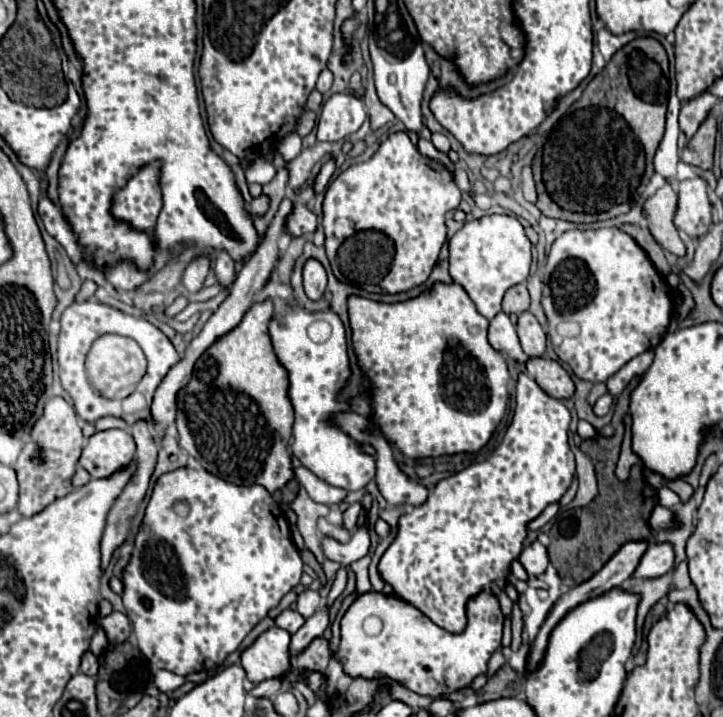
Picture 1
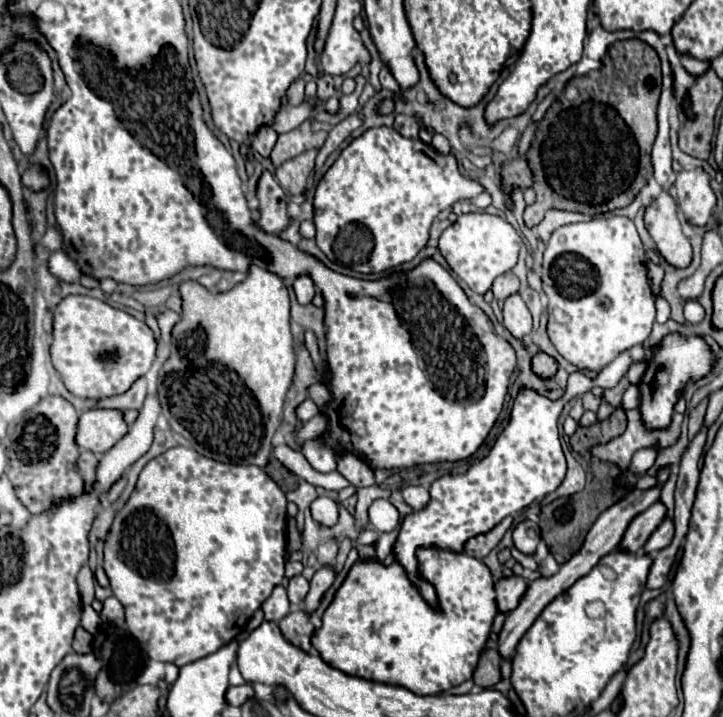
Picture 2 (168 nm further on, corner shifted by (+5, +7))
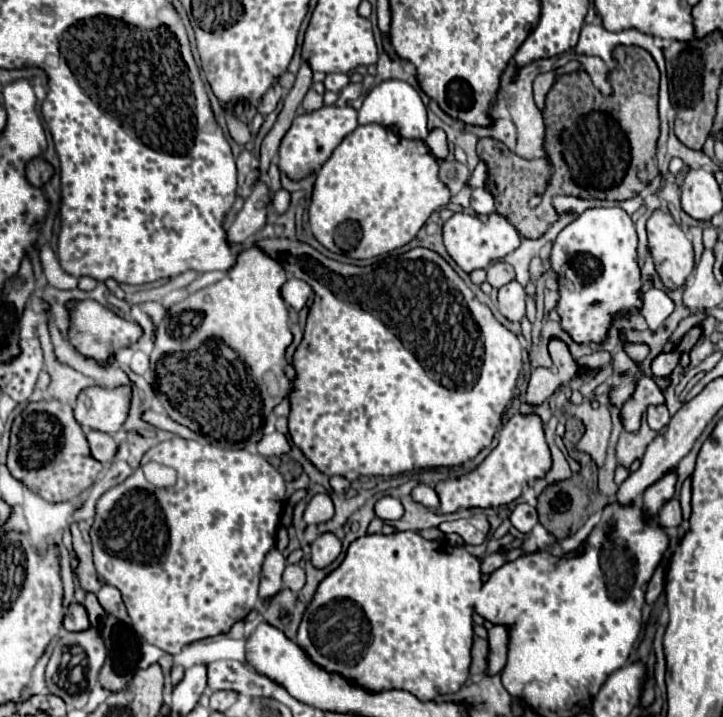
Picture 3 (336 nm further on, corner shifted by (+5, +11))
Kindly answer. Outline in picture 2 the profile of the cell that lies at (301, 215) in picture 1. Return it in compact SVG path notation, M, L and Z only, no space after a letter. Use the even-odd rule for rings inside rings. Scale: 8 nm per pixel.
M267 170L263 172L263 176L257 184L257 196L261 202L261 206L259 206L261 218L257 224L269 234L275 234L275 232L281 234L291 222L291 218L287 214L289 198L287 198L285 190L277 184L273 174Z

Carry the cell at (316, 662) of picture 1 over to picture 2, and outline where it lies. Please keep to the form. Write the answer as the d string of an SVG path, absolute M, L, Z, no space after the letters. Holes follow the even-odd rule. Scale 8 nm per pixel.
M297 610L285 616L285 620L279 622L279 628L293 646L301 648L303 652L311 650L311 636L315 632L315 626L311 624L309 616L303 610Z

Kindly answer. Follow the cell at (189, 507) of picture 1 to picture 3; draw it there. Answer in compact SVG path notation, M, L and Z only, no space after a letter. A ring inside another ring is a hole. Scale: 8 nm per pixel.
M173 436L171 440L165 440L157 446L153 446L149 452L145 452L141 466L121 484L117 484L115 488L107 490L99 502L95 504L95 522L91 526L91 544L93 544L93 560L95 560L95 568L99 572L99 576L121 590L131 624L135 628L137 635L143 638L145 642L161 648L163 652L169 654L179 654L187 644L207 638L207 636L215 636L217 632L227 632L237 620L245 618L257 602L257 588L259 588L259 576L261 576L261 564L265 558L265 552L269 552L269 548L275 546L275 534L279 528L279 514L283 510L285 504L285 480L283 476L267 462L265 456L261 454L251 454L247 450L229 450L229 448L217 448L211 444L199 444L197 440L185 440L179 436ZM155 460L157 464L163 466L171 466L177 470L177 484L171 488L155 488L153 484L149 484L143 476L143 464Z

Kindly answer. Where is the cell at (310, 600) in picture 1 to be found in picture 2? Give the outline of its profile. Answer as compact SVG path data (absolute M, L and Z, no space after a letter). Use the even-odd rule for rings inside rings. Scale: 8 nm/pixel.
M295 576L289 580L289 586L287 586L287 594L289 594L289 602L291 606L299 606L305 596L309 592L309 582L303 578L303 576Z

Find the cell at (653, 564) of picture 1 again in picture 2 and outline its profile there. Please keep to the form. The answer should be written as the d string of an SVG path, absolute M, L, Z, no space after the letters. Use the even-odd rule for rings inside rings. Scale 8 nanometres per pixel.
M665 518L665 520L659 524L659 528L651 534L651 538L647 540L647 544L643 546L643 552L645 552L645 554L655 554L655 552L667 548L667 546L671 544L671 540L673 540L673 532L675 532L673 522L671 522L669 518Z

